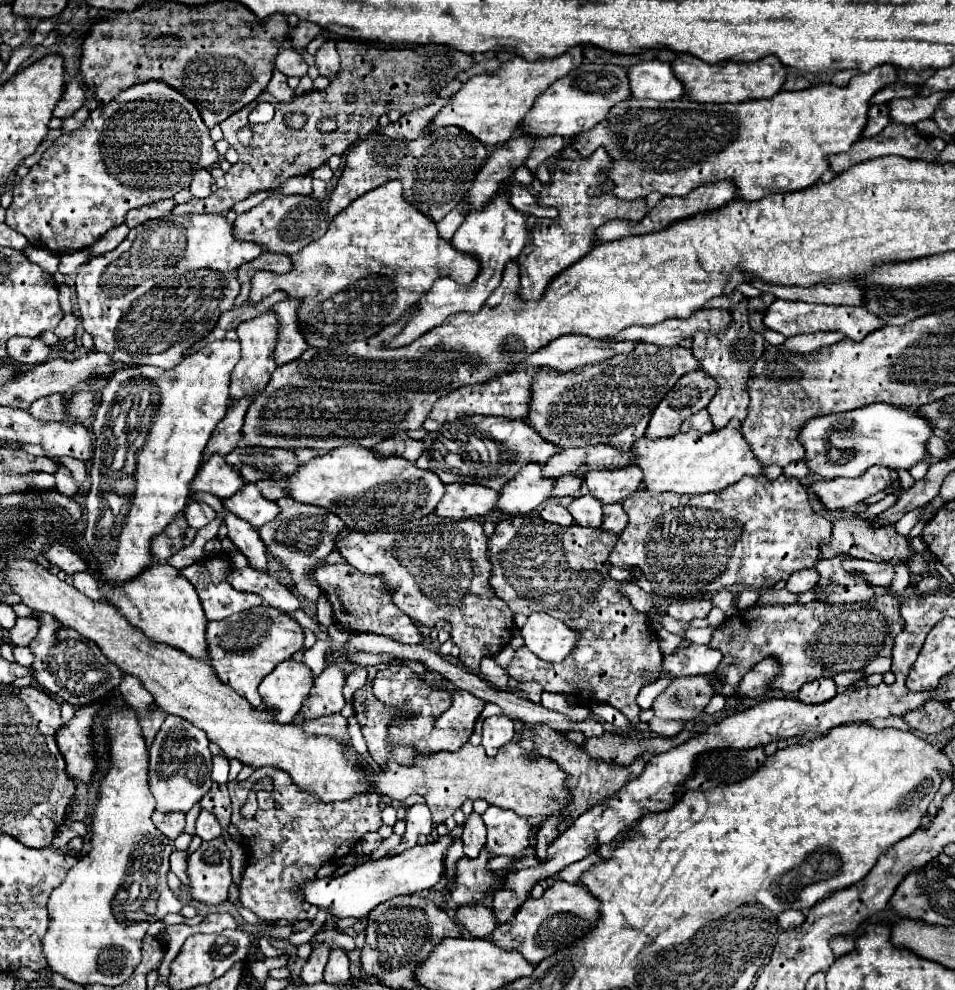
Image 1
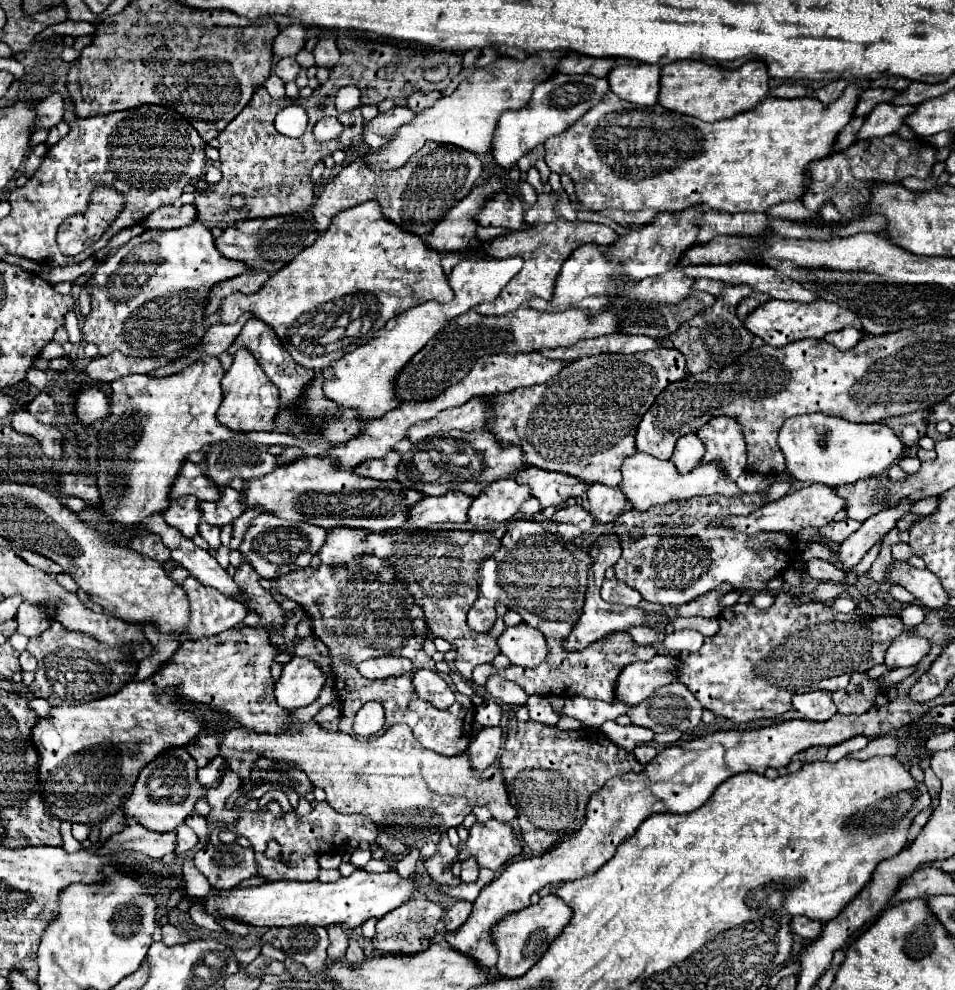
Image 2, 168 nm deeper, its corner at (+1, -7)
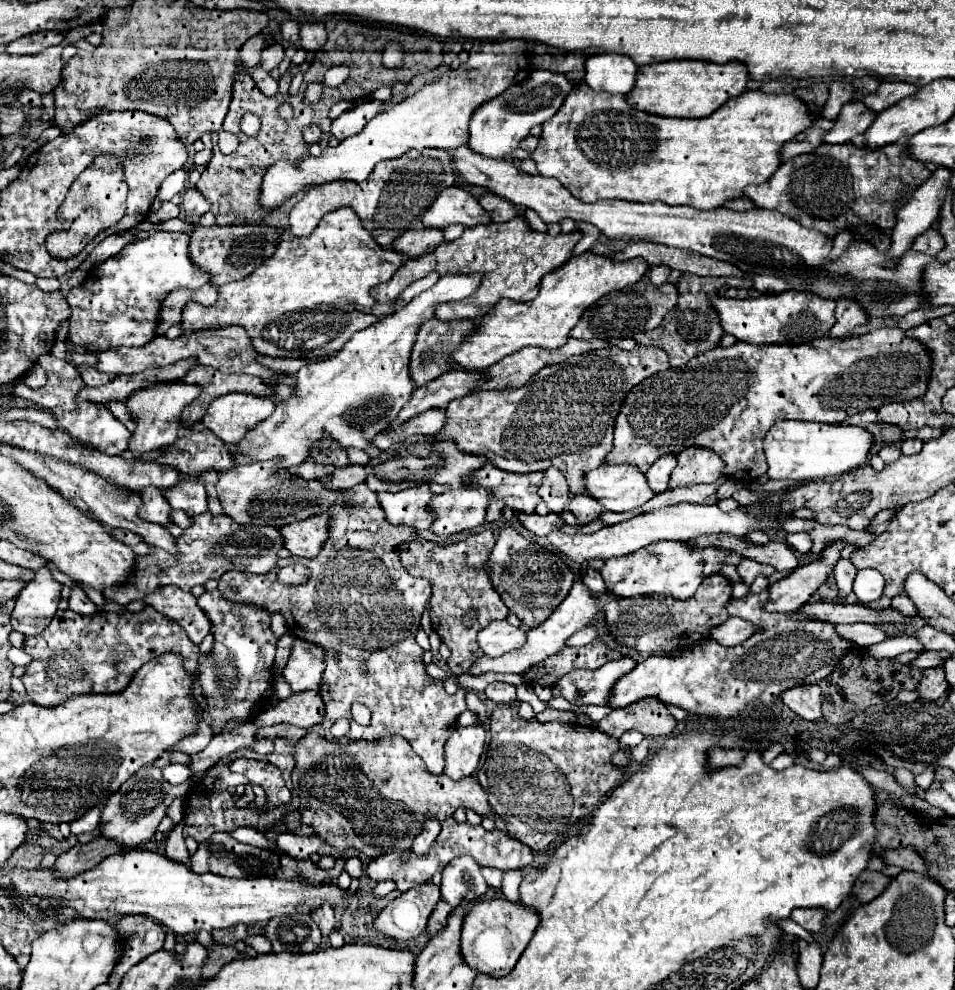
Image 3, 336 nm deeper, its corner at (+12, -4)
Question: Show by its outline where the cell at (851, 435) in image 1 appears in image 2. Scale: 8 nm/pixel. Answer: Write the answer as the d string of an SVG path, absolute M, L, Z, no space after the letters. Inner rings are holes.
M828 414L792 416L778 432L778 446L786 458L786 470L782 472L784 480L824 486L840 486L880 476L906 454L906 446L892 428L880 422L856 424Z

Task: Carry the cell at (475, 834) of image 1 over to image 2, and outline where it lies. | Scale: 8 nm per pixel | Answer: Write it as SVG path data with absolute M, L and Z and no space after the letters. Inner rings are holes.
M468 858L466 862L462 862L462 874L460 874L460 880L470 884L470 882L476 882L478 880L478 862L474 858Z

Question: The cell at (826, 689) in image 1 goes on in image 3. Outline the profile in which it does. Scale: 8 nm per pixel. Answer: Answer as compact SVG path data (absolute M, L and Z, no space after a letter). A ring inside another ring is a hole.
M801 685L785 691L781 695L783 703L807 721L821 719L821 687L819 685Z

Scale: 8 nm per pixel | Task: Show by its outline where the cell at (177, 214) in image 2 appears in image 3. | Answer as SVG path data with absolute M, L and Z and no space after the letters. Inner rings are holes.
M187 189L183 193L183 205L181 207L183 207L183 215L187 219L197 221L203 213L209 211L211 205L205 201L205 197L201 197L201 193L197 193L197 189Z

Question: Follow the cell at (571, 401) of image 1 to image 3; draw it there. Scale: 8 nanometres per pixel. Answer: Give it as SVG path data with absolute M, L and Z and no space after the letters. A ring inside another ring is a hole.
M639 345L633 351L623 351L613 347L613 349L601 349L569 357L569 361L543 367L523 387L513 387L503 391L477 391L457 401L451 401L447 407L447 425L435 437L453 439L457 447L463 449L465 453L483 453L495 467L513 473L531 473L557 467L565 475L571 493L577 495L583 493L585 489L585 475L591 469L605 465L605 457L613 449L615 421L631 387L667 369L669 369L667 353L659 347L645 347L645 345Z

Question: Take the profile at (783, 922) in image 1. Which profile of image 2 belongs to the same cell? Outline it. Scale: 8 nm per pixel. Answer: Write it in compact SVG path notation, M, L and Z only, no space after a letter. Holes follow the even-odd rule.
M796 916L792 920L794 934L798 934L802 938L816 938L816 936L820 936L820 928L822 926L824 926L822 920L808 920L806 916Z

